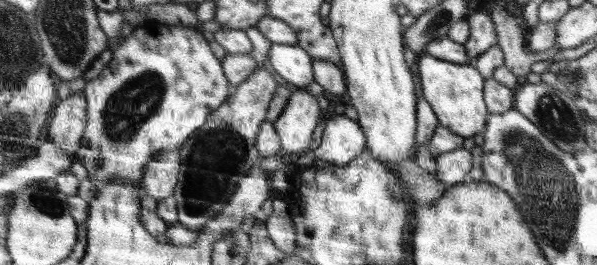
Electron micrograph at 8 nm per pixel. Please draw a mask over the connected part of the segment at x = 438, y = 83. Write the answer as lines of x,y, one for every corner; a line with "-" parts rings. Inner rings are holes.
427,53
419,56
415,65
420,79
420,95
433,108
439,125
450,128
464,138
474,136
484,129
490,113
486,103
483,103
485,79
478,68
472,63
451,63
450,60
439,59

